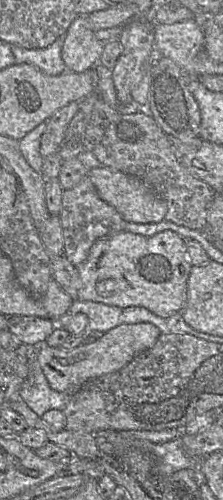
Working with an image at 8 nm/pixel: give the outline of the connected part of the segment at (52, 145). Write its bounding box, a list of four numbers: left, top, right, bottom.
[40,102,78,158]

